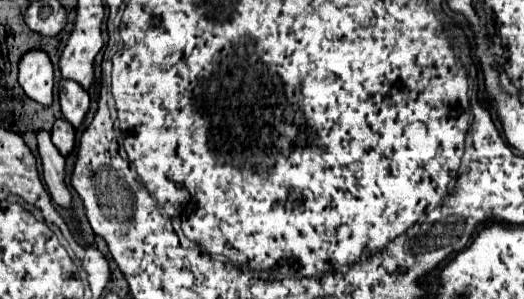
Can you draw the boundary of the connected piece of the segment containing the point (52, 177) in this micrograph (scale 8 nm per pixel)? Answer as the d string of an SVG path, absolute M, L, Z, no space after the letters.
M45 129L37 131L37 149L43 165L43 177L49 187L49 193L57 205L69 207L71 193L65 185L65 157L51 143L51 135Z

